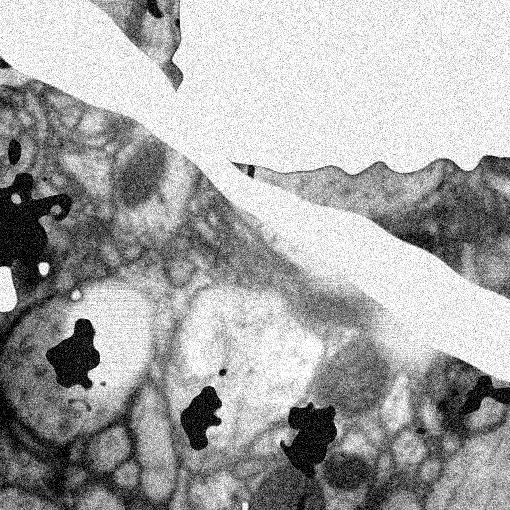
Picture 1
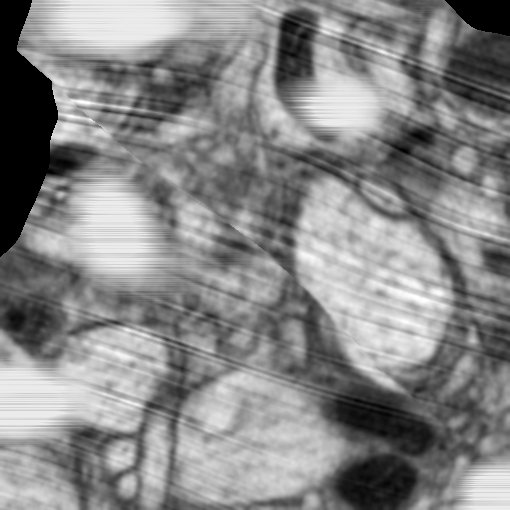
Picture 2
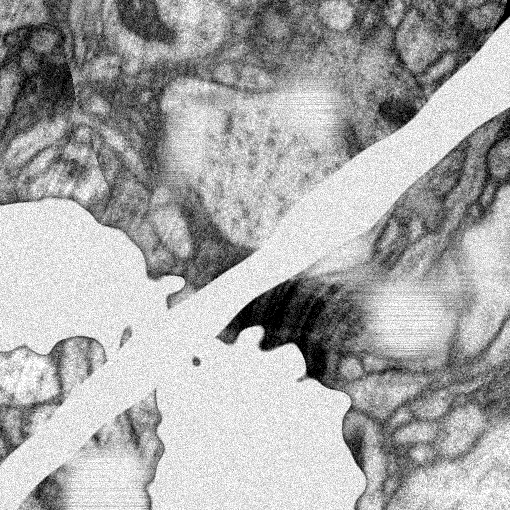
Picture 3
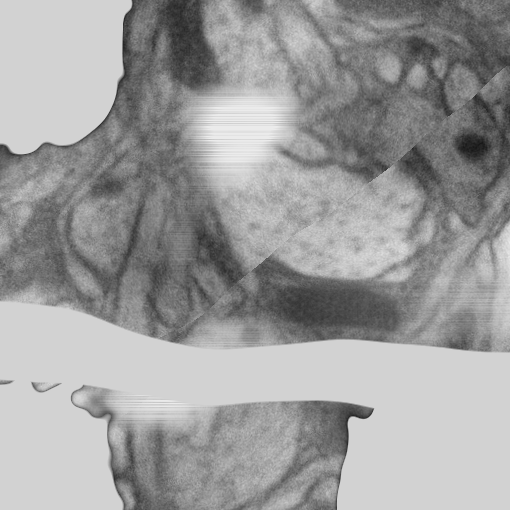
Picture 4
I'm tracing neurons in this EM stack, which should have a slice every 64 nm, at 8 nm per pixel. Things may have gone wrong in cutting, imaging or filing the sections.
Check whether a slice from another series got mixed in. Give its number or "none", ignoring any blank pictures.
none

